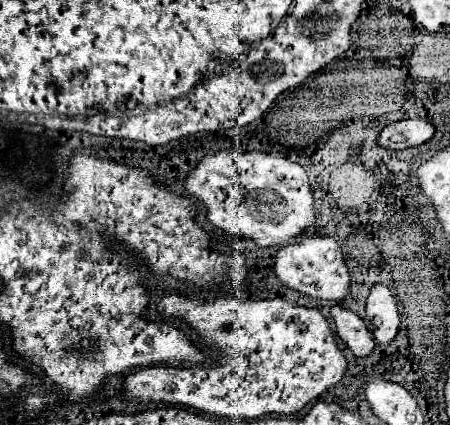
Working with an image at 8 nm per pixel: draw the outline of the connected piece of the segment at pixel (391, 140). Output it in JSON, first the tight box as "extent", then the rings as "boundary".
{"extent":[376,119,434,151],"boundary":[[[406,119],[406,121],[396,121],[384,127],[376,139],[378,147],[394,151],[394,149],[406,149],[420,145],[428,141],[434,133],[434,127],[428,121],[422,119]]]}

